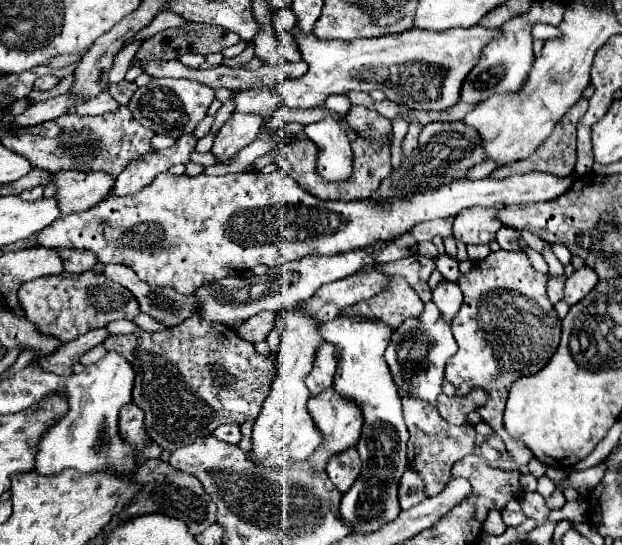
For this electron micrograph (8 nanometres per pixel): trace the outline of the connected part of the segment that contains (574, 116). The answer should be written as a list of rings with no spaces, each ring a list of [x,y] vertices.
[[[579,99],[555,125],[553,133],[545,143],[533,153],[533,157],[519,161],[517,165],[507,165],[505,169],[495,169],[493,179],[505,179],[515,173],[543,171],[555,177],[569,177],[575,169],[575,125],[587,111],[587,99]]]

